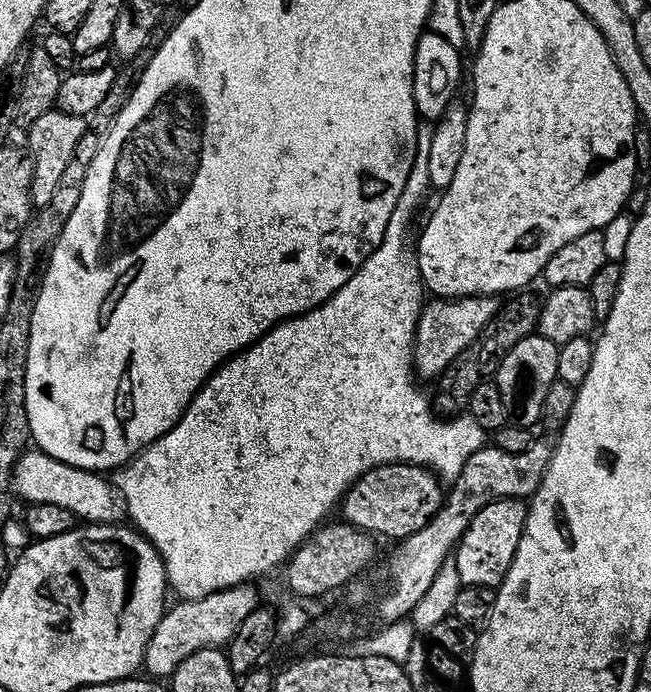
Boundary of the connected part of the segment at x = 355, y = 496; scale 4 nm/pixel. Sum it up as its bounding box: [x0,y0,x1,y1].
[338,464,446,542]

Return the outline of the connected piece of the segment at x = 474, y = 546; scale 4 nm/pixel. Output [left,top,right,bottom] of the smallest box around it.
[455,499,528,588]

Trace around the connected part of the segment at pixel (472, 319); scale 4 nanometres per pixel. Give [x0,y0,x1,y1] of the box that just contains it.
[412,296,496,377]

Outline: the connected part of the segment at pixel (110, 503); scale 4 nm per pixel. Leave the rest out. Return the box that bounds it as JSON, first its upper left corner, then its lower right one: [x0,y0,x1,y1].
[12,450,125,524]

